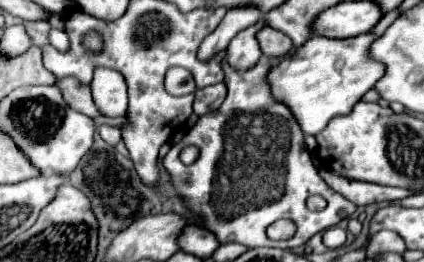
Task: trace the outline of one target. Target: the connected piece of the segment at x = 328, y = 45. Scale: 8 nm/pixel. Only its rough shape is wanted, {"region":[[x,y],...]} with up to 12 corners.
{"region":[[374,33],[314,35],[272,67],[304,135],[350,113],[386,67]]}

